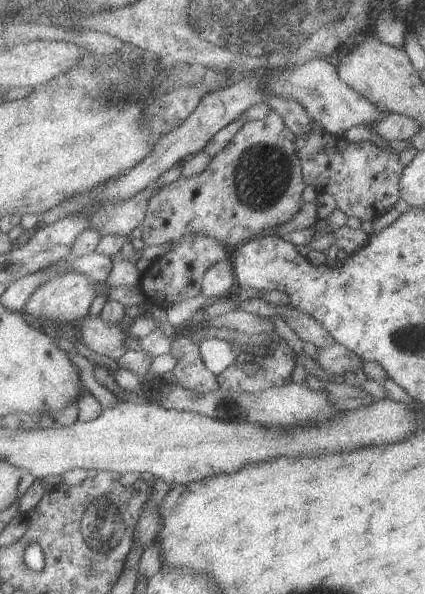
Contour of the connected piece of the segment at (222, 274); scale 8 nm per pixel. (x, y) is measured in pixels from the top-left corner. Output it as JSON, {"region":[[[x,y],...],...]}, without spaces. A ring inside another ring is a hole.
{"region":[[[233,258],[222,260],[206,274],[203,292],[208,297],[224,300],[236,286],[236,280],[239,280],[239,276]]]}

